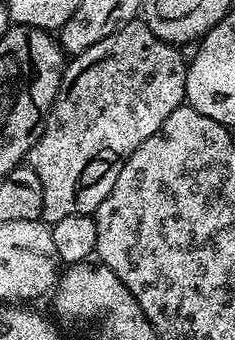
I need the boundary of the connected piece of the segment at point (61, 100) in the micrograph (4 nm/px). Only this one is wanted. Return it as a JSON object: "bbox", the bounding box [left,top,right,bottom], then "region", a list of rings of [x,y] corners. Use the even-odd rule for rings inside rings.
{"bbox":[28,20,188,224],"region":[[[131,20],[108,36],[104,36],[104,40],[92,44],[92,48],[73,55],[65,63],[62,72],[62,86],[58,89],[56,100],[46,118],[46,127],[42,129],[40,140],[36,140],[36,144],[30,149],[28,155],[28,164],[36,172],[36,176],[40,176],[40,184],[44,192],[42,218],[47,223],[53,224],[64,220],[64,216],[93,215],[94,209],[101,204],[104,196],[108,196],[108,192],[112,192],[112,184],[116,184],[116,176],[120,176],[120,168],[124,168],[124,164],[128,164],[132,152],[136,152],[136,148],[140,148],[140,144],[144,144],[144,140],[148,140],[148,136],[152,136],[158,131],[160,124],[164,124],[164,120],[168,120],[168,116],[172,116],[172,112],[176,112],[176,108],[186,102],[186,67],[188,62],[185,57],[182,59],[182,54],[178,50],[181,49],[175,43],[160,40],[156,36],[156,32],[152,32],[152,28],[146,26],[145,21]]]}

